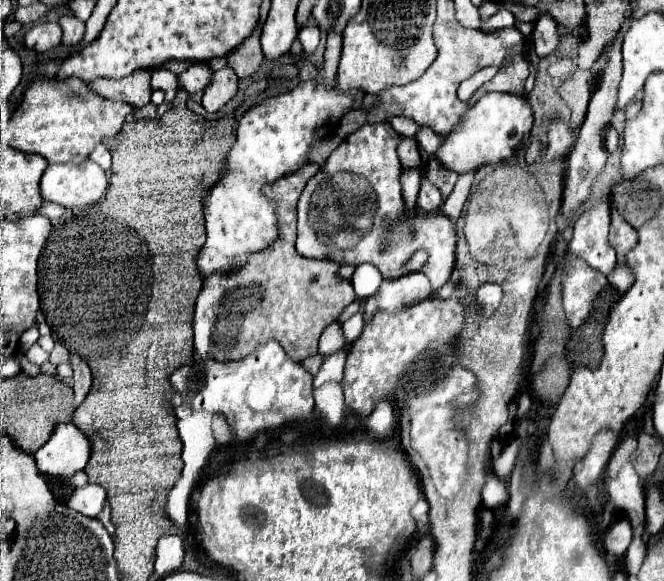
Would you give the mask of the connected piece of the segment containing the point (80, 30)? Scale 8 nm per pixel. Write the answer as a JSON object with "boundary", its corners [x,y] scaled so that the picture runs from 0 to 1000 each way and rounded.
{"boundary":[[[96,26],[96,29],[90,29],[90,46],[93,46],[93,53],[96,53],[93,74],[96,74],[96,77],[111,77],[111,74],[123,71],[130,40],[120,36],[120,33],[111,29],[111,26]]]}

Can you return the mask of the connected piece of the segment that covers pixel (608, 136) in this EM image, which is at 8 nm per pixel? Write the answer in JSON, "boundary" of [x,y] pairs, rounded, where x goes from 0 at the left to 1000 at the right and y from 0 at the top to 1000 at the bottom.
{"boundary":[[[913,219],[913,222],[910,222],[910,253],[922,263],[931,250],[934,250],[934,236],[931,236],[931,229],[925,225],[925,219]]]}

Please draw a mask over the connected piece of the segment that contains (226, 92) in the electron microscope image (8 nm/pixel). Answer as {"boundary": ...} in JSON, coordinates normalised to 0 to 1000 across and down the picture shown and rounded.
{"boundary":[[[337,115],[331,122],[319,126],[319,139],[316,146],[307,153],[307,167],[304,167],[304,181],[313,194],[328,191],[337,177],[343,177],[355,157],[358,157],[358,133],[352,126],[352,119]]]}

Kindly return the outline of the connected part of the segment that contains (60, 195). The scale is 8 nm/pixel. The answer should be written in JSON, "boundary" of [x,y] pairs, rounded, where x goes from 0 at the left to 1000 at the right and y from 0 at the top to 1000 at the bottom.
{"boundary":[[[130,274],[120,284],[111,281],[96,281],[96,284],[72,284],[72,291],[66,294],[63,308],[60,308],[60,332],[66,346],[81,346],[93,356],[127,356],[127,353],[139,353],[148,349],[157,332],[163,325],[163,308],[160,298],[151,294],[151,284],[139,281],[136,274]]]}

